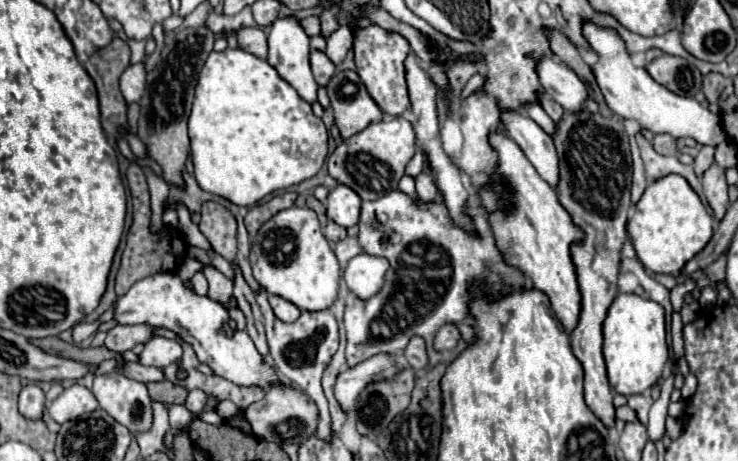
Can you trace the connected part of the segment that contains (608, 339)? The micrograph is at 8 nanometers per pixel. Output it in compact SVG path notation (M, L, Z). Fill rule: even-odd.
M618 294L604 320L604 360L614 392L632 396L652 388L668 362L664 308L636 294Z

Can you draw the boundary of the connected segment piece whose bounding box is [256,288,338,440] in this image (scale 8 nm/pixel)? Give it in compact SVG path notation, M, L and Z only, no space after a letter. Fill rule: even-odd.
M264 288L258 290L256 294L256 302L260 306L260 312L264 316L264 328L266 328L266 340L268 340L268 356L274 362L274 366L278 368L278 372L286 378L290 378L302 392L306 392L318 406L320 412L320 424L318 424L318 436L322 436L322 440L330 440L330 412L328 412L328 402L322 390L322 372L326 370L326 366L330 364L332 356L338 350L338 324L336 318L330 310L320 310L320 312L308 312L304 310L302 316L292 322L286 324L282 320L278 320L268 304L268 292Z

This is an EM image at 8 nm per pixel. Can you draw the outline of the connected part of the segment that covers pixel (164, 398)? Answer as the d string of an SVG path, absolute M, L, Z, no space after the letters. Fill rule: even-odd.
M168 380L158 382L158 384L148 384L148 392L152 400L160 400L166 404L184 404L186 400L186 390Z

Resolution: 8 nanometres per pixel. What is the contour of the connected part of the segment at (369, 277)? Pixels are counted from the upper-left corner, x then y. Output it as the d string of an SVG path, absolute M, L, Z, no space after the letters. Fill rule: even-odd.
M358 254L348 262L344 270L344 280L356 296L366 300L374 296L374 292L378 292L378 288L382 286L386 268L388 264L384 258L376 258L370 254Z

